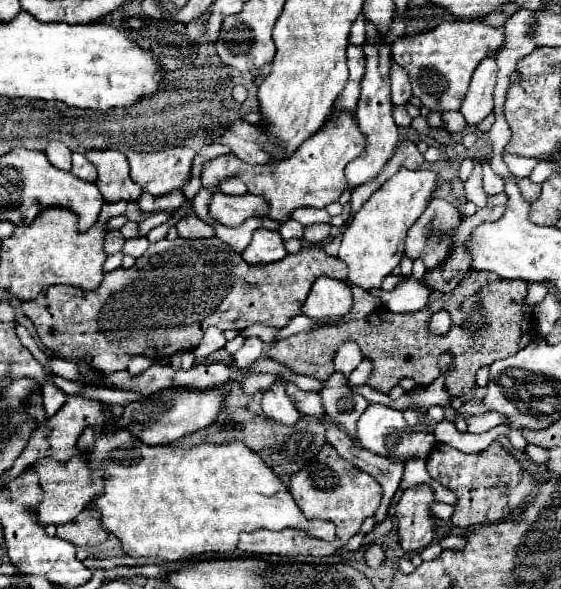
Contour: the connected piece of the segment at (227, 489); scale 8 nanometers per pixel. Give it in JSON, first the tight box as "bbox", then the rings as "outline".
{"bbox":[78,423,334,561],"outline":[[[110,423],[102,435],[86,429],[78,445],[86,447],[90,469],[106,471],[106,493],[102,497],[96,497],[88,505],[88,509],[94,507],[102,513],[104,529],[112,531],[120,539],[124,553],[130,557],[156,557],[162,561],[188,561],[204,553],[218,553],[222,557],[228,557],[238,545],[238,535],[242,531],[254,529],[282,531],[290,527],[302,529],[322,541],[334,539],[334,523],[322,519],[306,519],[280,477],[274,475],[274,471],[262,461],[262,457],[248,449],[244,443],[204,443],[192,449],[148,447],[142,441],[132,439],[126,429],[116,429],[114,423]]]}

